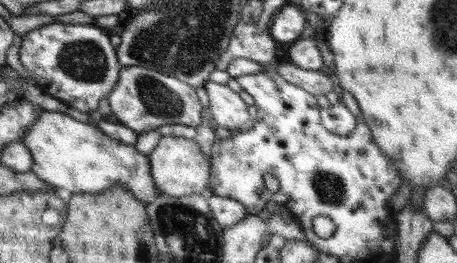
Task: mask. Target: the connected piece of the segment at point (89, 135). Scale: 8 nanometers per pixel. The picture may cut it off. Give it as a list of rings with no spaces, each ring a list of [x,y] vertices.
[[[43,111],[27,135],[20,140],[31,152],[35,176],[52,184],[58,195],[68,201],[79,192],[103,192],[120,184],[130,190],[137,200],[151,200],[158,194],[147,155],[128,145],[106,136],[100,129],[88,123],[79,122],[61,112]]]

